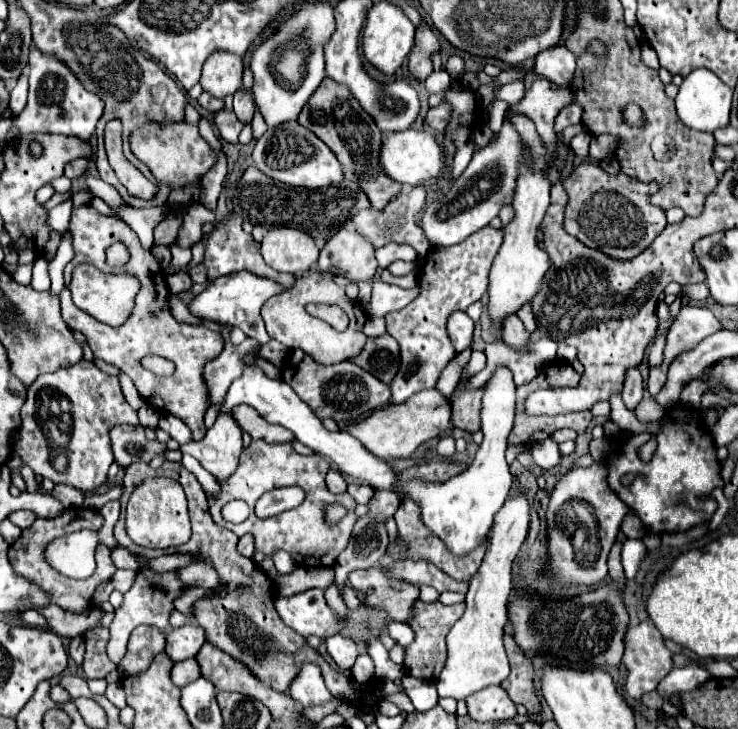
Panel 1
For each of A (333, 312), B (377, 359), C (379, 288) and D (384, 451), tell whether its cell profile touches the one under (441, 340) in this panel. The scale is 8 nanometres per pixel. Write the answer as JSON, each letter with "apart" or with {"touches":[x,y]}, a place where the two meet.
{"A":"apart","B":{"touches":[399,354]},"C":{"touches":[407,304]},"D":{"touches":[411,396]}}

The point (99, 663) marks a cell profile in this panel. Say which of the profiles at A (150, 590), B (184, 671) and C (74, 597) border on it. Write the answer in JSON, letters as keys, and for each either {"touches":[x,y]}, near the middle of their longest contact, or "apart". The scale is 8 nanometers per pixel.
{"A":{"touches":[106,649]},"B":"apart","C":"apart"}

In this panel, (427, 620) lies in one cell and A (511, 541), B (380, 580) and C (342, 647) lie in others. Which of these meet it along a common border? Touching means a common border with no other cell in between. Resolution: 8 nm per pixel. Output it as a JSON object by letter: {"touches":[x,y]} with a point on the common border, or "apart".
{"A":{"touches":[445,640]},"B":{"touches":[411,610]},"C":"apart"}

